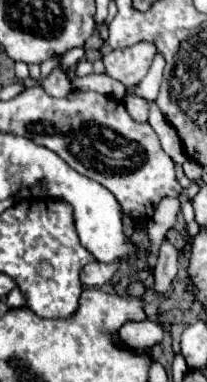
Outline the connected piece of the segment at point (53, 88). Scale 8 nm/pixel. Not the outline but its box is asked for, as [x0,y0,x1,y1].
[41,71,71,97]

